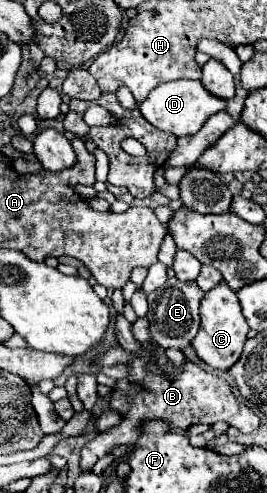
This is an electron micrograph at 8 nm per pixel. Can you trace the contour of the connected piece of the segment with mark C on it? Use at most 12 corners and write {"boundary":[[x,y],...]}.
{"boundary":[[220,282],[200,304],[196,354],[210,368],[238,362],[250,328]]}

